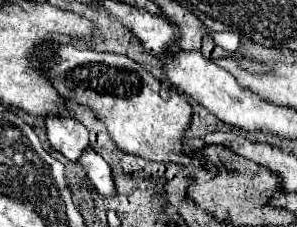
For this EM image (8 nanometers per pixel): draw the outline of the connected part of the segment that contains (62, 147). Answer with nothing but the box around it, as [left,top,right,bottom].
[46,118,88,162]

